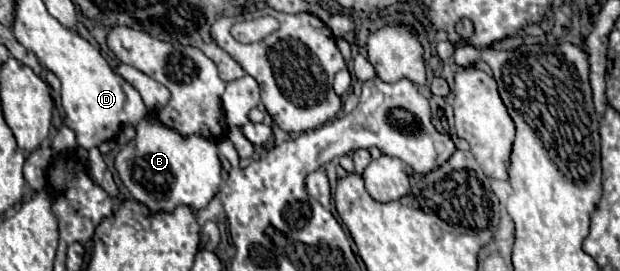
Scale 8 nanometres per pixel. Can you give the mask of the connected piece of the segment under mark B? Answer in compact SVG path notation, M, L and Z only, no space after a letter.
M148 117L136 127L136 139L116 155L116 169L132 197L144 203L152 213L172 213L178 205L188 205L198 213L212 201L222 181L222 165L214 141L196 135L182 139L174 129Z

